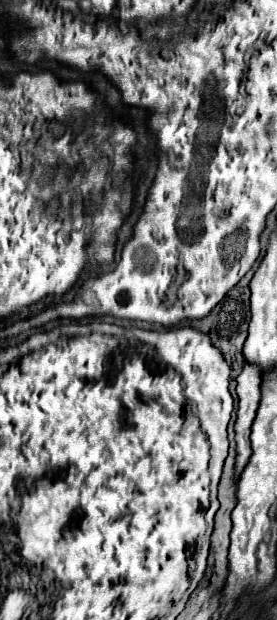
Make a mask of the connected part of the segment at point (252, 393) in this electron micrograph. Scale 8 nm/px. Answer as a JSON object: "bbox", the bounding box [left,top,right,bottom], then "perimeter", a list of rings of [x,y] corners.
{"bbox":[236,366,260,474],"perimeter":[[[244,366],[236,378],[238,386],[238,420],[236,420],[236,474],[242,472],[250,458],[250,426],[260,402],[260,378],[254,366]]]}

